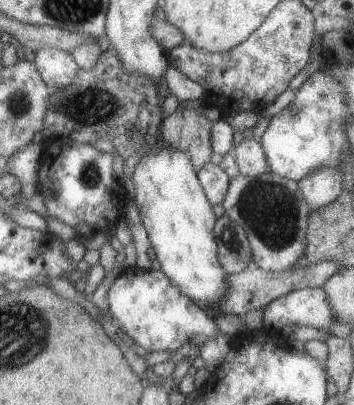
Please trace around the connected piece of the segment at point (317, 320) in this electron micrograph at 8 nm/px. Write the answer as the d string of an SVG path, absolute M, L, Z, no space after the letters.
M304 287L286 293L267 304L263 311L264 324L278 331L286 324L303 324L327 331L328 325L336 321L321 287Z

